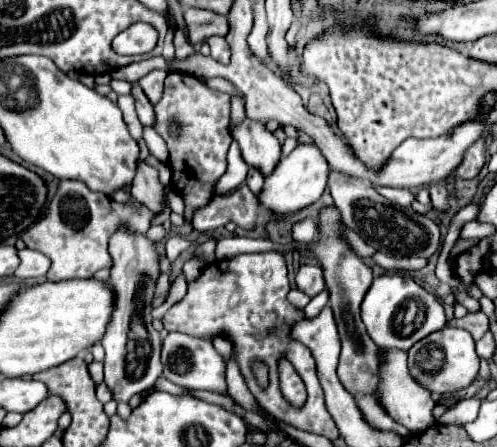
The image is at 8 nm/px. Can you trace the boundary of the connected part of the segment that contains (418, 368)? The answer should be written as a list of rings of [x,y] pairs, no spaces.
[[[442,328],[422,338],[408,350],[408,368],[412,378],[418,380],[432,394],[454,394],[472,384],[480,368],[480,358],[474,350],[474,340],[470,332],[462,328]]]

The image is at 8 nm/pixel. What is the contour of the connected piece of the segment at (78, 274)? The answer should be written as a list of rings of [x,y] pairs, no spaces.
[[[62,180],[56,196],[48,202],[42,216],[26,232],[20,234],[24,244],[50,258],[52,266],[46,274],[48,280],[92,278],[100,268],[110,268],[112,258],[108,254],[110,236],[126,224],[134,232],[148,232],[156,212],[150,212],[144,204],[130,198],[126,202],[114,202],[102,192],[90,192],[80,180]]]

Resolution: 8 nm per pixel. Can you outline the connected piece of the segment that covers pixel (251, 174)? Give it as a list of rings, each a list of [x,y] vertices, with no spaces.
[[[250,168],[250,170],[248,170],[246,184],[250,186],[250,190],[252,190],[254,194],[258,194],[258,192],[262,190],[262,184],[264,184],[264,176],[262,176],[262,172],[258,172],[258,168]]]

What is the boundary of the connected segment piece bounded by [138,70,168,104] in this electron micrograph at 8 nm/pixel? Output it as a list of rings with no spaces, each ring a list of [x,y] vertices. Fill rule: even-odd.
[[[152,70],[148,76],[144,76],[144,78],[138,80],[138,84],[142,86],[144,94],[148,96],[148,100],[152,104],[156,104],[160,100],[160,96],[162,96],[162,88],[164,88],[166,74],[168,74],[166,70]]]

